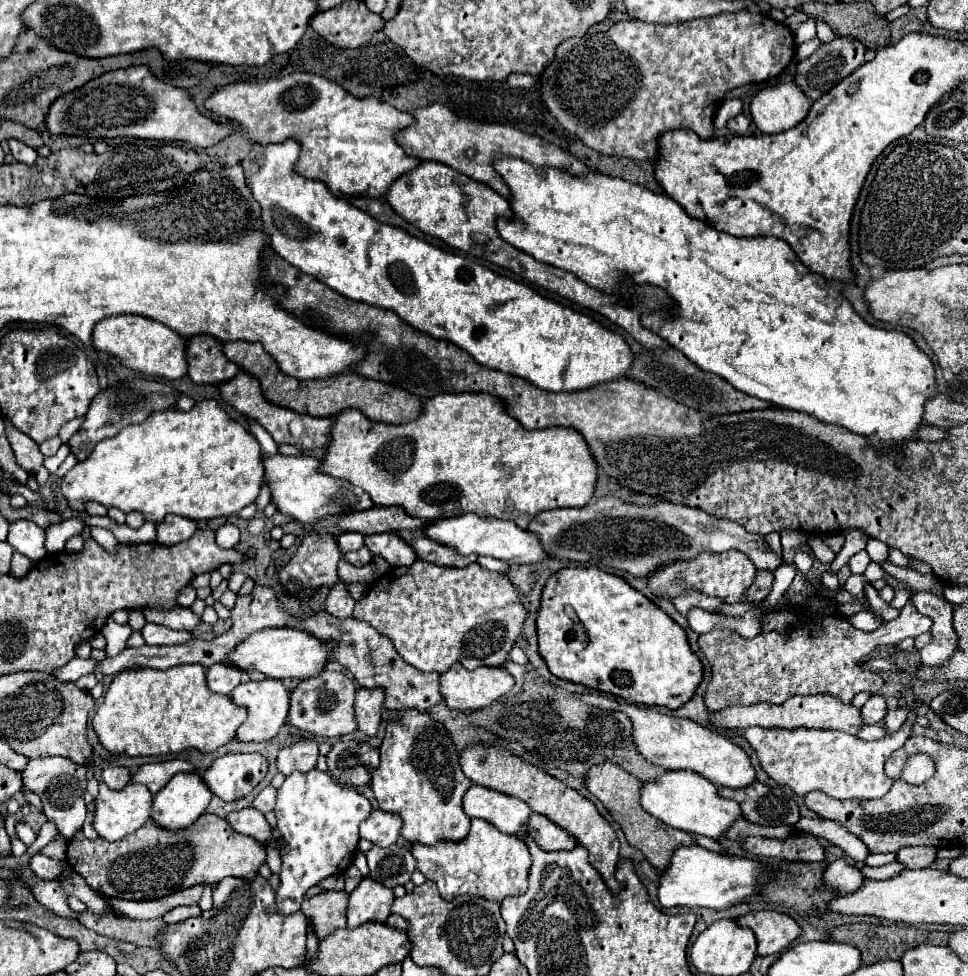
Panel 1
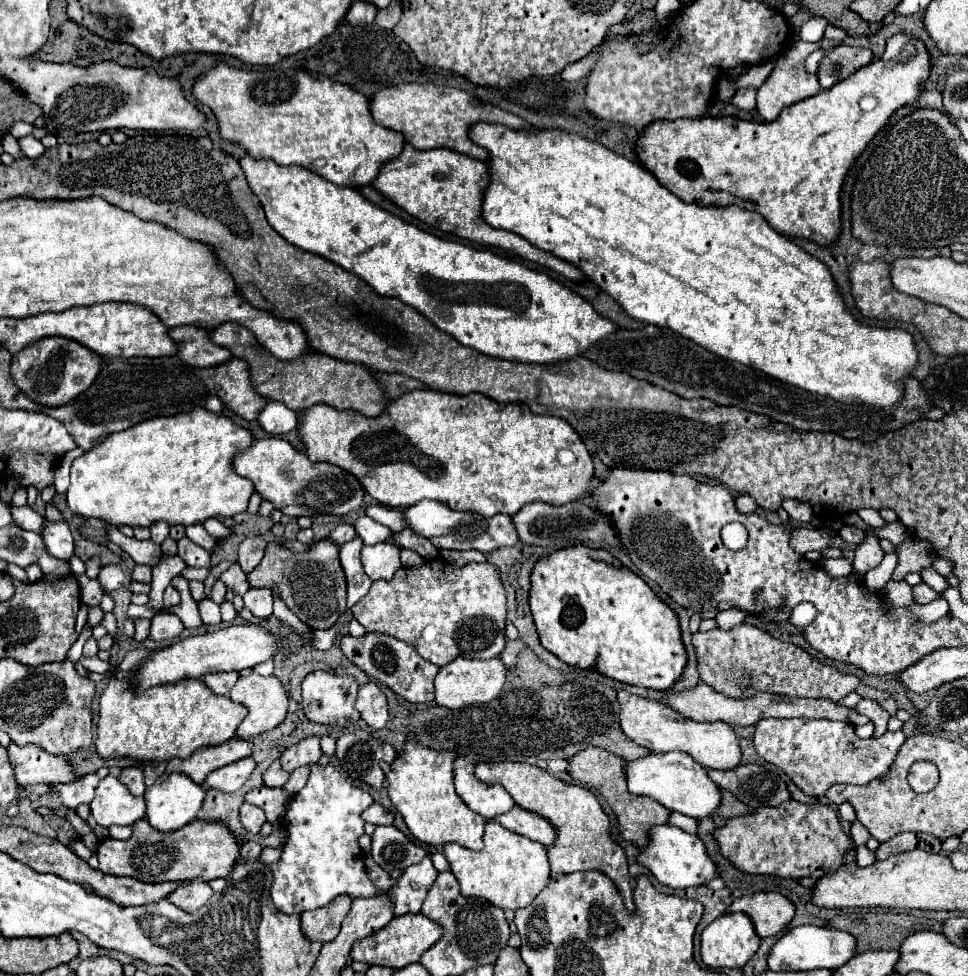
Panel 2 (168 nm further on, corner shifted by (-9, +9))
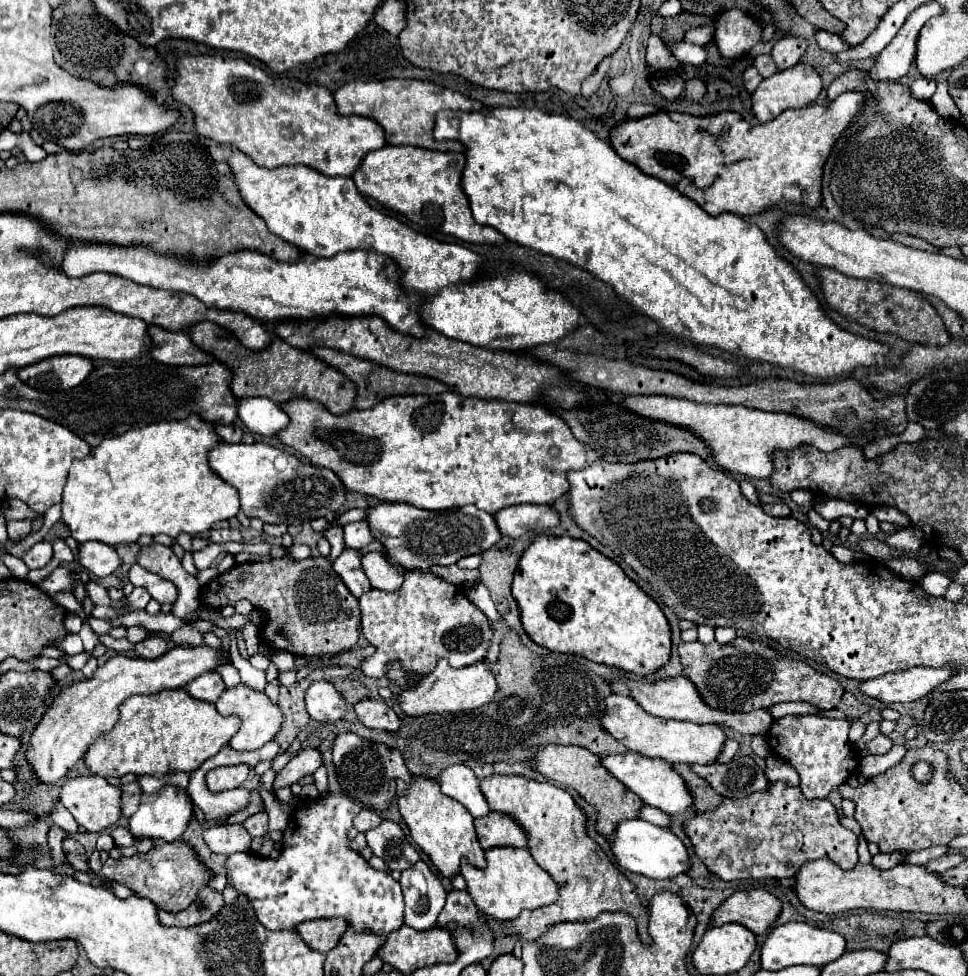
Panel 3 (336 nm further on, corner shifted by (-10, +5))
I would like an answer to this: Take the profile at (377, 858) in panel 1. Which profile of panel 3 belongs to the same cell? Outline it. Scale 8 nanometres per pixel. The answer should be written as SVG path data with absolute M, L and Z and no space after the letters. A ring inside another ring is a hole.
M383 820L383 824L369 830L365 838L373 854L383 858L391 870L403 872L419 860L417 850L409 844L407 836L393 820Z

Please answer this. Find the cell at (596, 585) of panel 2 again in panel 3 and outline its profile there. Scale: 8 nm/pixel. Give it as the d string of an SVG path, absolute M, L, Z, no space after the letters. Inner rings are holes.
M539 534L525 548L519 566L513 574L511 594L517 600L521 624L527 636L553 652L579 654L593 662L621 668L639 676L651 676L669 660L671 628L665 614L613 560L591 548L583 540L569 536Z

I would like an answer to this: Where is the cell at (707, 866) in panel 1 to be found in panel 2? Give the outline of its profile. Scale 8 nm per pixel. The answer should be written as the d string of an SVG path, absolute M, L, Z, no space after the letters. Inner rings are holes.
M670 824L656 826L650 832L650 844L640 852L638 862L644 864L656 876L656 880L660 884L674 888L674 890L688 890L688 888L706 886L706 882L720 876L720 870L714 864L714 860L710 860L704 842L698 836L688 834L688 832L684 832L676 826L670 826Z

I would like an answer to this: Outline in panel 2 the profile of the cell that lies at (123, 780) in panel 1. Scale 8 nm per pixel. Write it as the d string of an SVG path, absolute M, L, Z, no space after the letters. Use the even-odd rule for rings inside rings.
M140 766L122 768L118 780L120 780L124 786L128 786L128 790L130 790L134 796L142 796L144 790L146 790L146 786L144 786L144 774L142 774L142 768L140 768Z

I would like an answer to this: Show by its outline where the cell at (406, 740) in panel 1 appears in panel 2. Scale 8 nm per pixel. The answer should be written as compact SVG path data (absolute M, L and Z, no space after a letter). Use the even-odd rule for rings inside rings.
M414 734L406 736L402 752L390 764L386 774L388 794L394 808L402 814L408 830L422 844L442 846L446 842L456 842L470 850L480 850L484 824L486 820L476 812L466 808L464 800L456 794L454 788L454 760L456 754L452 750L432 750L422 746Z

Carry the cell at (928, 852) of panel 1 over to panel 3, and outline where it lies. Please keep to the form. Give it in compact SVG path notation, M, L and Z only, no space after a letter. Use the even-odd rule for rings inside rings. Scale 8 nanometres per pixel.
M879 852L879 854L873 856L871 864L877 866L877 868L893 868L893 866L897 866L905 856L907 856L905 852L891 852L891 854L883 854L883 852Z

